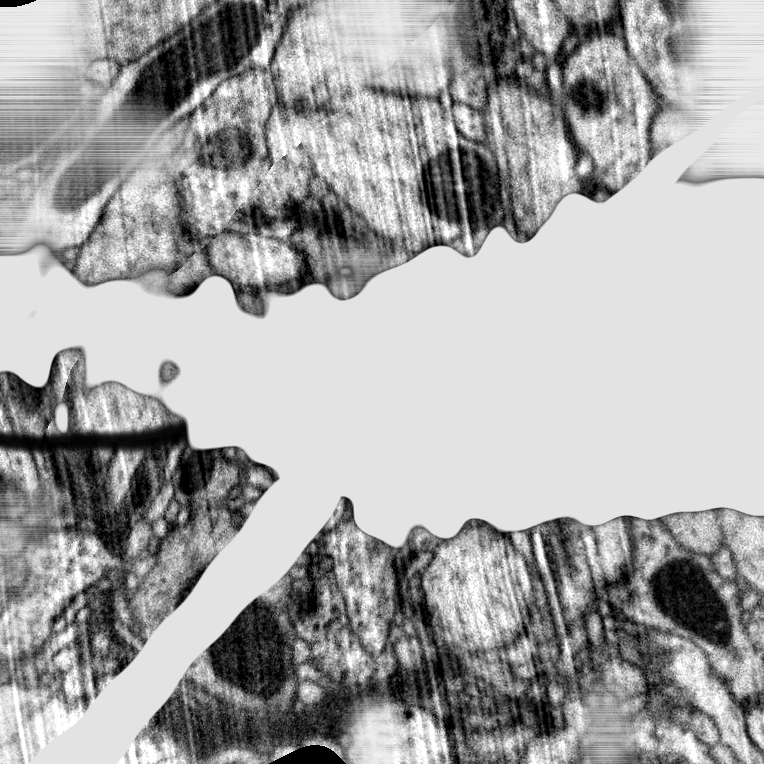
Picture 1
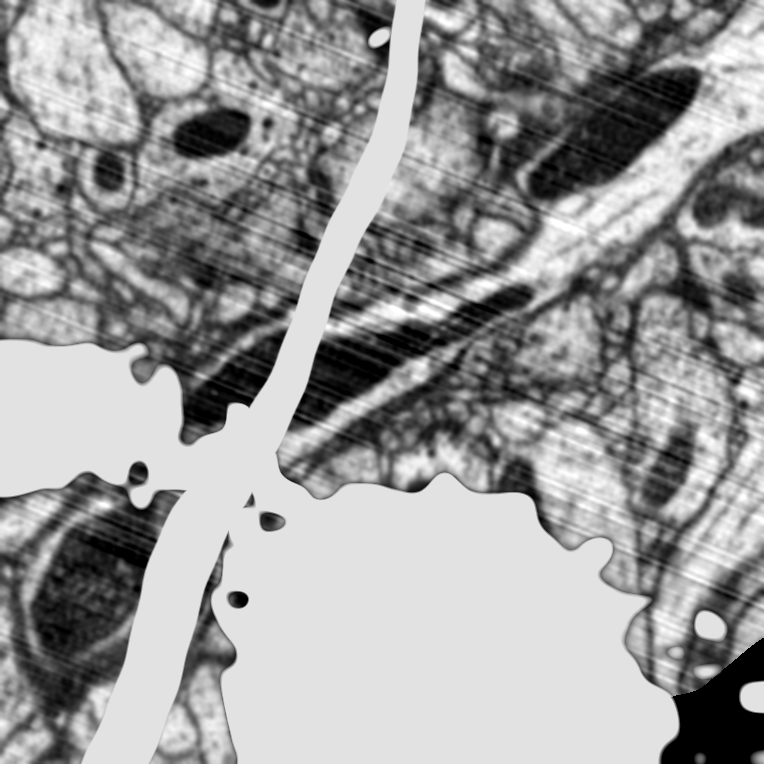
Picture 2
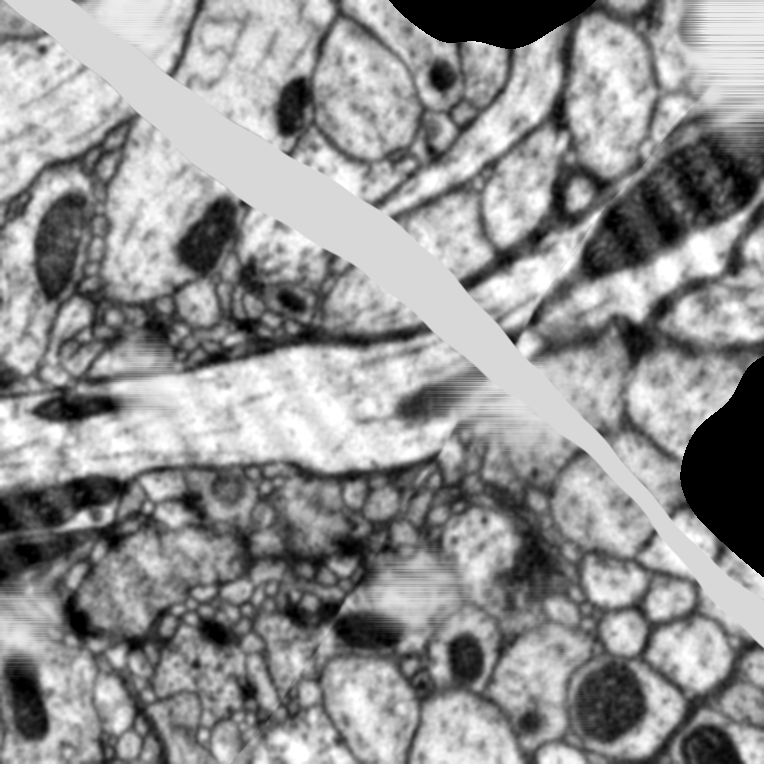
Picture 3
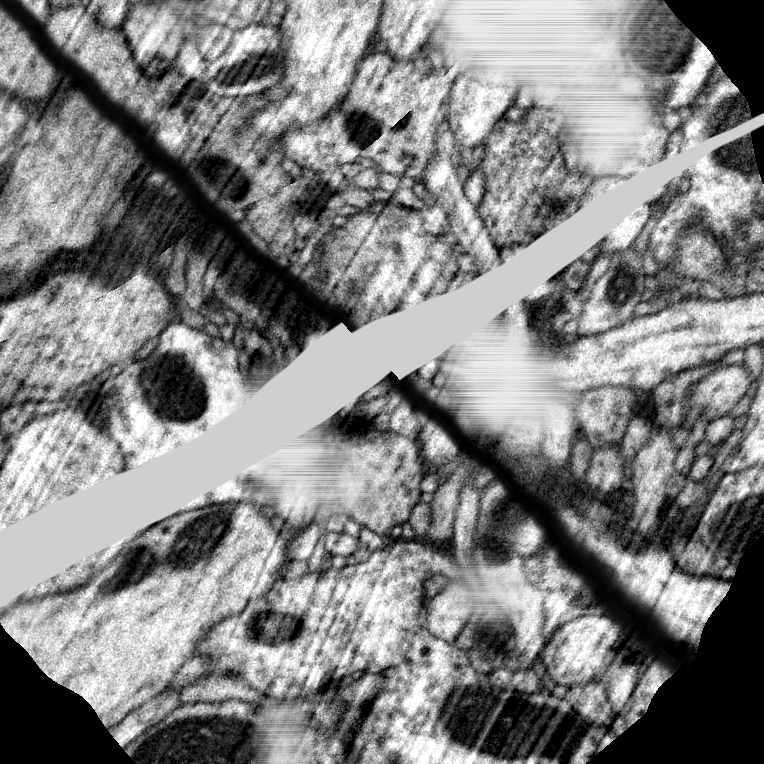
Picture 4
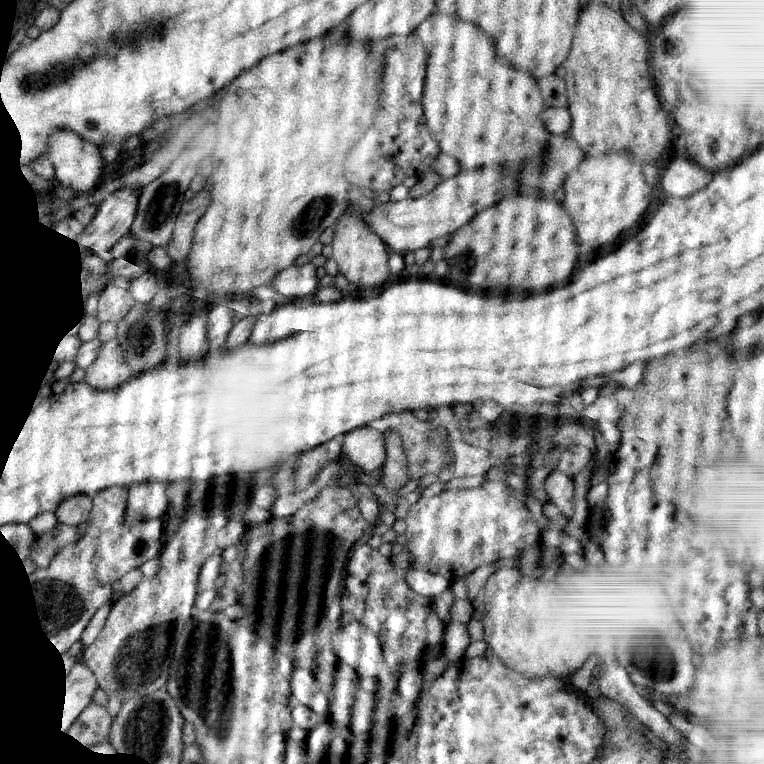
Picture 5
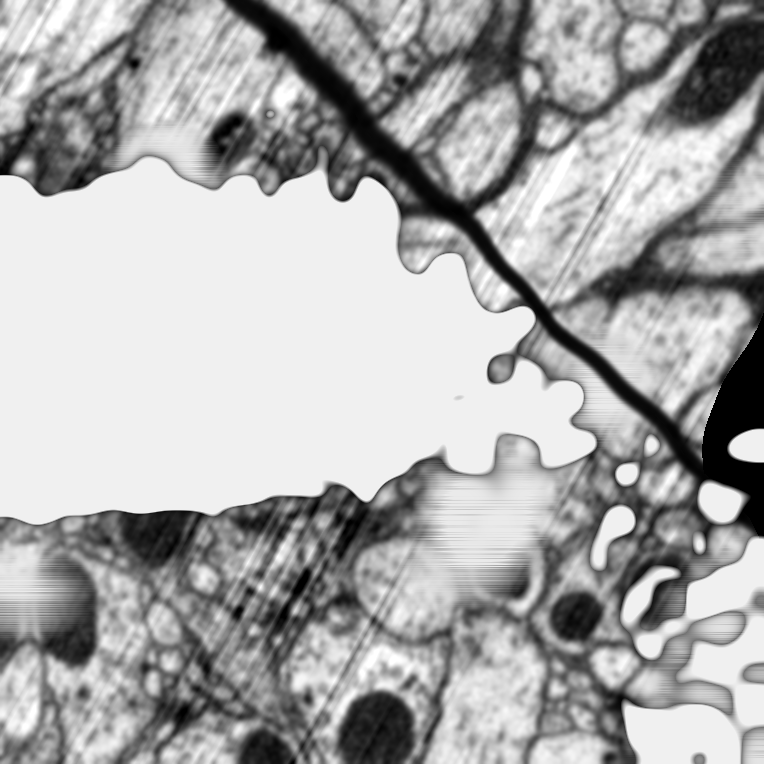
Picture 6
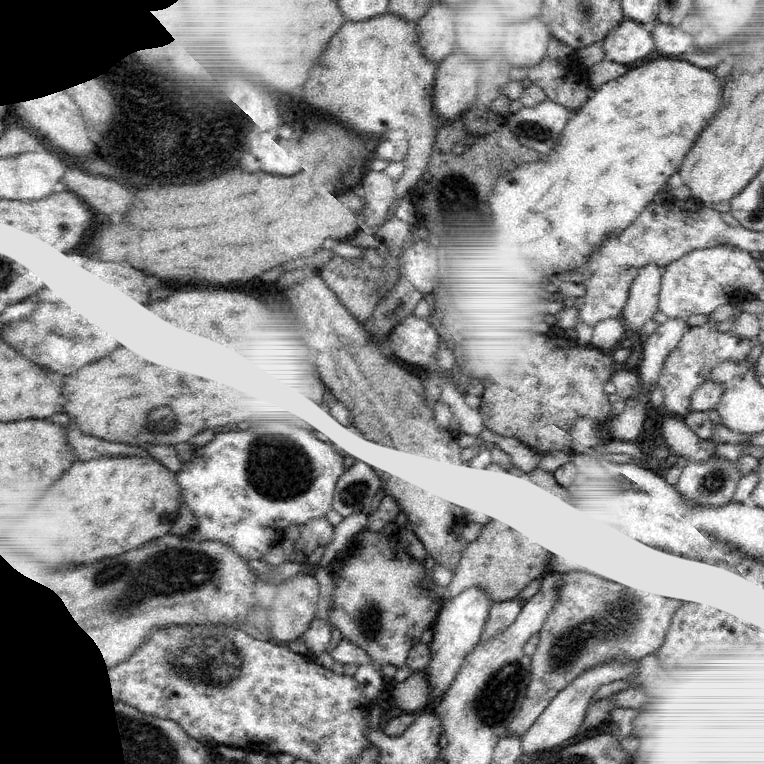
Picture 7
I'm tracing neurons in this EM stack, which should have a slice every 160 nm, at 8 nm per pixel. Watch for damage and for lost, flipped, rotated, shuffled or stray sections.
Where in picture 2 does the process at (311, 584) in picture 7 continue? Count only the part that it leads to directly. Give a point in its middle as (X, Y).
(519, 419)

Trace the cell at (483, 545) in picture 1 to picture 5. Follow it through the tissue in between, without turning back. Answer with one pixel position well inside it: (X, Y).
(534, 628)

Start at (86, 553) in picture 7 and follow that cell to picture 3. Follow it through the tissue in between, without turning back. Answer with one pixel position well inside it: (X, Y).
(364, 99)

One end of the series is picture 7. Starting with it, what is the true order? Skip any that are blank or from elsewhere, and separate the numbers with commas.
7, 4, 2, 3, 6, 5, 1

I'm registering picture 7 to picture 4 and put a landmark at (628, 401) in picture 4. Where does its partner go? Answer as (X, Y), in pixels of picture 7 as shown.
(714, 628)

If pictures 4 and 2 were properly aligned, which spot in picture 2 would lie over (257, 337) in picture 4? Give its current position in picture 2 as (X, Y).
(433, 394)

